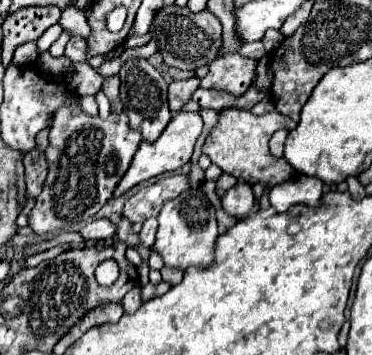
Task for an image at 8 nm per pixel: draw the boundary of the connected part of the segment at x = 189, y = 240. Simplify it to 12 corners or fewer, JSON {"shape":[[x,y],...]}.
{"shape":[[201,189],[159,213],[149,253],[167,267],[205,269],[219,237]]}

